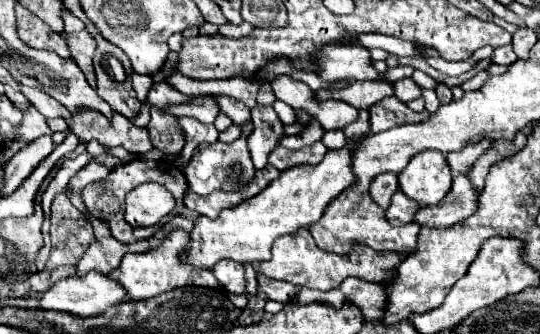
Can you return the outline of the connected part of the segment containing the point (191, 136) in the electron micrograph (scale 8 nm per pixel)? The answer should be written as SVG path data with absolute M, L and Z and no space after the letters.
M179 118L179 126L183 128L187 142L185 142L185 148L181 150L181 154L177 156L175 164L177 164L181 170L185 170L185 166L189 164L195 148L197 148L199 144L217 142L219 132L215 130L215 126L205 126L205 124L201 124L199 120L195 120L195 118Z

